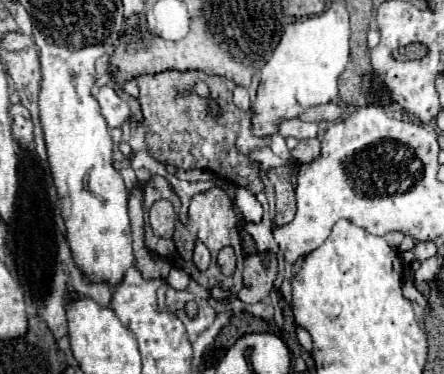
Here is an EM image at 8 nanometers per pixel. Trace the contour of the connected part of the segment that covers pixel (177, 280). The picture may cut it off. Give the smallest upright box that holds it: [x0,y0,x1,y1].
[168,267,192,291]

